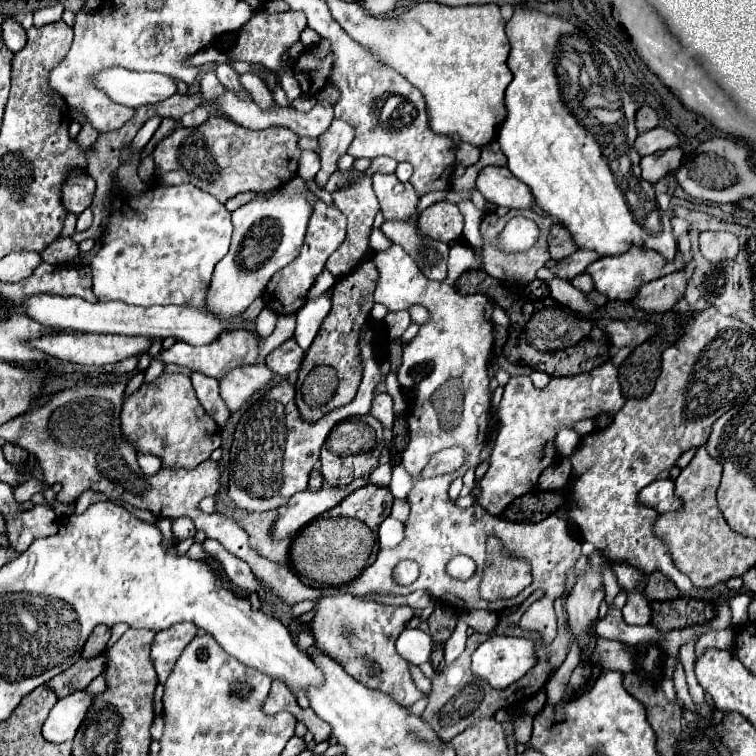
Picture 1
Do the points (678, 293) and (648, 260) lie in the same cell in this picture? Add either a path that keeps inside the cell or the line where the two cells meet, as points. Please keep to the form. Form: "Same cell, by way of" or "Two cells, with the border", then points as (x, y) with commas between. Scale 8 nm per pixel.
Two cells, with the border (632, 301), (642, 285), (683, 269)

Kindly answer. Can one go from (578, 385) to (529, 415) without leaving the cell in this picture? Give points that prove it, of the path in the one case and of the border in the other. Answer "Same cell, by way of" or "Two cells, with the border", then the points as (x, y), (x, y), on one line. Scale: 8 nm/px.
Same cell, by way of (553, 402)

